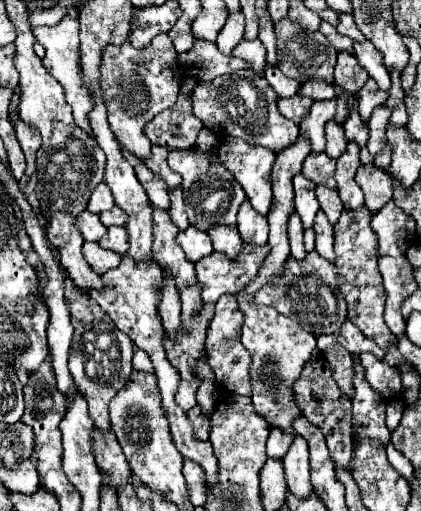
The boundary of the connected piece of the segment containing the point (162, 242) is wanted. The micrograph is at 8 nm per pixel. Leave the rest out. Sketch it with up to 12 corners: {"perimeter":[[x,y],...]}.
{"perimeter":[[154,208],[152,258],[176,288],[196,284],[194,264],[174,242],[168,212]]}

